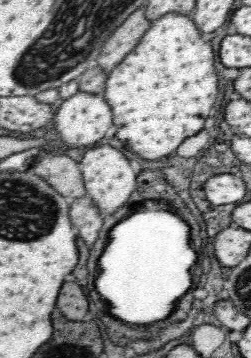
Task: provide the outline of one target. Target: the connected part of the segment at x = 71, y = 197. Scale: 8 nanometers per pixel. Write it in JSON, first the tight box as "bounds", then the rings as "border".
{"bounds":[31,154,87,204],"border":[[[46,154],[35,159],[31,169],[70,204],[87,196],[79,163],[65,154]]]}

